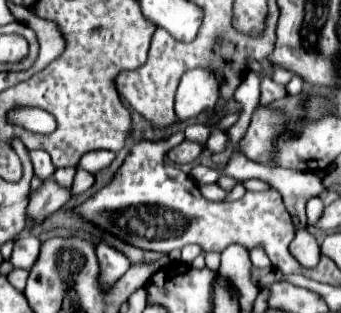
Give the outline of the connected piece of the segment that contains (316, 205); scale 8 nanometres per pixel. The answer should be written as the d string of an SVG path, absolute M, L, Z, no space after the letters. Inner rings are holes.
M312 197L308 203L306 203L306 213L308 213L308 225L314 225L320 215L324 211L324 203L320 201L320 197Z

